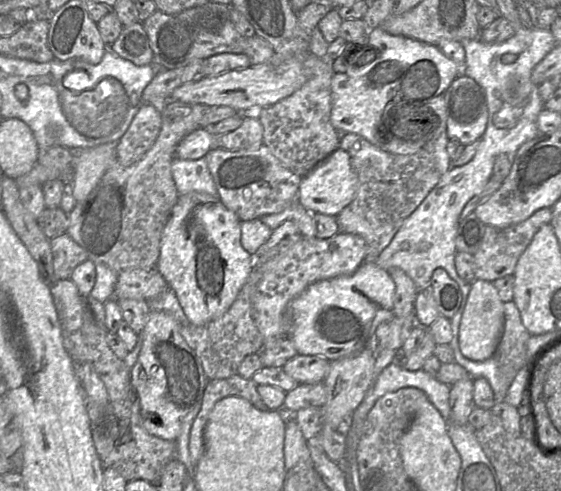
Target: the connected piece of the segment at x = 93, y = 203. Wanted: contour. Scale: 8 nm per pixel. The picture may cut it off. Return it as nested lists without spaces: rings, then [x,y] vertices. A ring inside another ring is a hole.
[[[167,101],[161,107],[159,135],[150,149],[127,167],[115,160],[88,197],[70,211],[66,233],[86,251],[89,260],[108,266],[117,275],[126,269],[156,267],[162,232],[179,197],[171,174],[177,145],[189,133],[236,114],[226,106]]]

